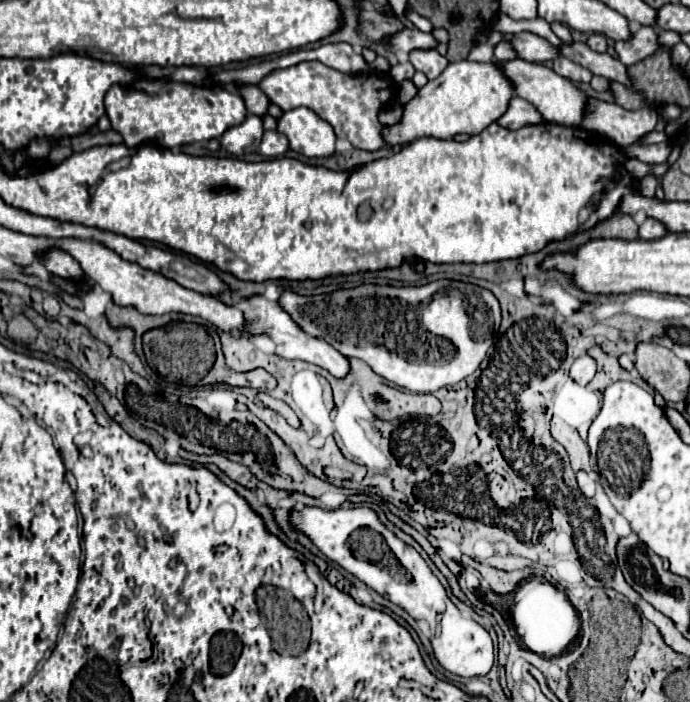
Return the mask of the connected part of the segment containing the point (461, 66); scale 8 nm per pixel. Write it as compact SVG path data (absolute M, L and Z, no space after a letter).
M453 62L435 80L429 80L415 98L403 106L403 116L397 124L383 124L381 136L389 150L407 146L423 136L451 140L457 134L477 134L505 112L513 98L513 86L505 80L495 62Z

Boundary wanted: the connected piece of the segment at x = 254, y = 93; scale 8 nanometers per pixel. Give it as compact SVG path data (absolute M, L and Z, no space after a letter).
M239 84L239 94L245 100L245 108L249 114L255 116L263 116L267 114L267 106L269 106L269 98L253 84Z

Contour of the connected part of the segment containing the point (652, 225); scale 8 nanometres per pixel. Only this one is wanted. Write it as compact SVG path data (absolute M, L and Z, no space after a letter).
M647 218L641 226L639 226L639 238L643 240L655 240L655 238L661 238L667 234L665 226L659 222L659 220L653 220L653 218Z

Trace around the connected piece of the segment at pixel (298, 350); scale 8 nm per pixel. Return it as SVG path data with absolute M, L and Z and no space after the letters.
M255 296L249 302L265 318L265 322L261 322L259 328L249 326L249 330L253 334L265 332L269 338L273 338L273 342L275 342L275 354L285 356L285 358L299 358L299 360L313 362L313 364L329 370L335 378L345 378L349 374L349 370L351 370L349 358L345 358L341 352L337 352L331 344L325 344L325 340L317 340L313 336L305 336L305 332L301 332L301 328L297 328L297 324L293 324L293 320L289 320L289 316L285 316L285 312L281 312L281 308L277 308L277 302L271 302L271 300L263 298L263 296Z

